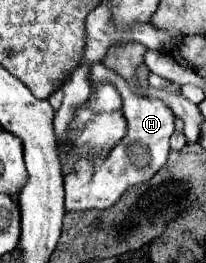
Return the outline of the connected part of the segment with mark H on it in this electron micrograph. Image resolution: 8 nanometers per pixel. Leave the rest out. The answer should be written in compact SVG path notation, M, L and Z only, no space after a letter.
M102 63L92 65L90 79L112 79L116 83L116 89L120 91L124 99L124 115L128 119L128 135L112 149L112 155L96 167L96 171L76 171L76 175L64 177L64 189L66 189L66 211L86 211L86 209L110 209L128 187L140 185L150 181L168 161L170 153L170 137L174 133L175 115L163 101L149 99L136 95L130 85L112 69L108 69Z

